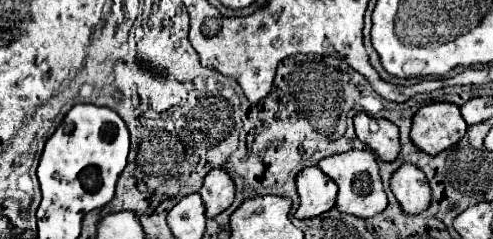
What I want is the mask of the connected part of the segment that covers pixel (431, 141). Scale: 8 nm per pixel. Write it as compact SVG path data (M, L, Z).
M430 103L420 107L412 117L412 143L428 155L438 155L450 145L458 143L468 125L454 103Z

